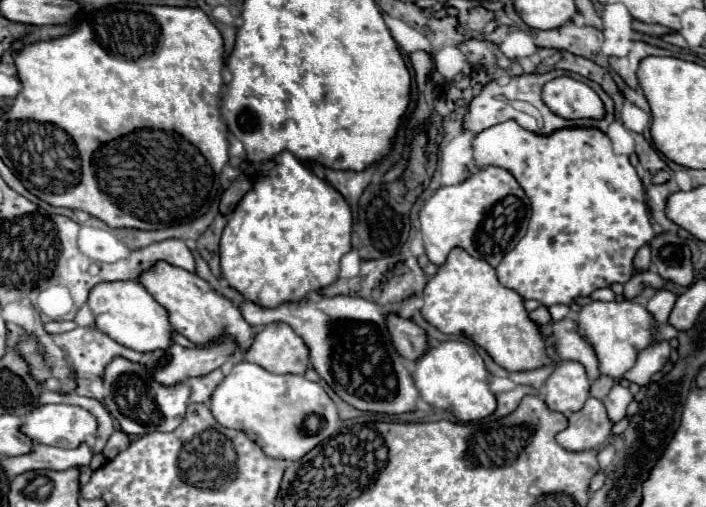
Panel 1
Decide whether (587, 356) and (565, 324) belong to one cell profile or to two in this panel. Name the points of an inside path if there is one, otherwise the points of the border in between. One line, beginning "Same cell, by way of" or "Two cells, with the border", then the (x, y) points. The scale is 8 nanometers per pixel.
Same cell, by way of (563, 335)

